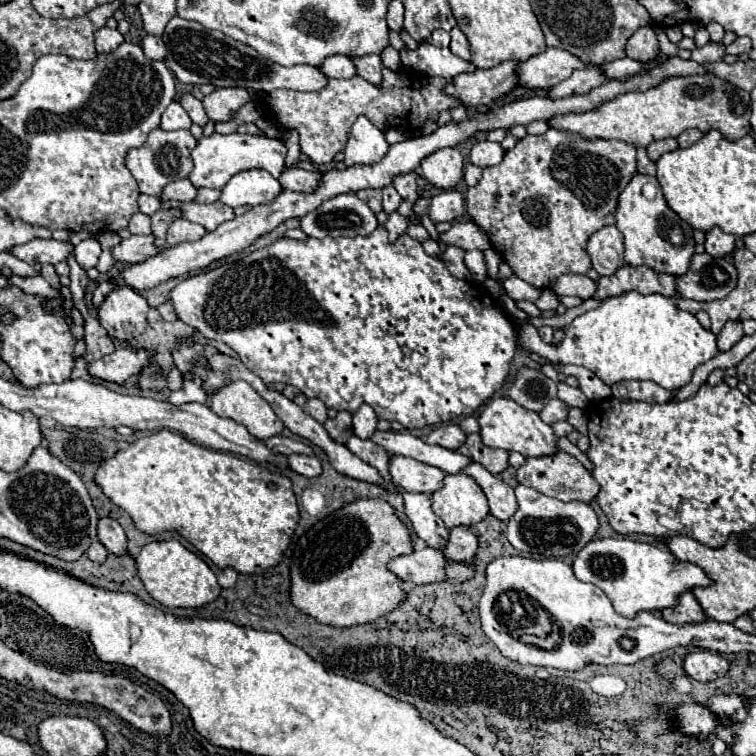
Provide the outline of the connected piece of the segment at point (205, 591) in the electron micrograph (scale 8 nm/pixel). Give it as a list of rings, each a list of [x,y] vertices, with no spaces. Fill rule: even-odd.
[[[179,540],[167,542],[151,542],[145,544],[137,556],[137,572],[147,588],[147,592],[167,608],[199,608],[213,602],[221,586],[217,582],[215,572],[207,566],[203,558],[187,550]]]

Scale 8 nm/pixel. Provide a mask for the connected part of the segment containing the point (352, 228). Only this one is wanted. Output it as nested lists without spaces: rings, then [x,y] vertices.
[[[353,192],[329,198],[301,218],[301,230],[313,238],[367,236],[375,232],[377,226],[377,218],[371,208]]]

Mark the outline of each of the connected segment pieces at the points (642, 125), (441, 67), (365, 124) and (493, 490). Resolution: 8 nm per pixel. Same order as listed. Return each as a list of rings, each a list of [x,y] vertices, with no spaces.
[[[705,72],[695,76],[671,76],[649,90],[619,94],[595,110],[551,116],[547,124],[555,130],[579,134],[587,140],[621,140],[637,148],[647,148],[655,140],[677,138],[683,130],[689,128],[697,128],[701,132],[719,130],[725,138],[739,140],[751,132],[749,116],[749,94],[741,88],[735,88],[731,82],[711,78],[709,72]]]
[[[429,42],[419,44],[415,50],[403,48],[399,50],[401,62],[405,68],[411,68],[417,74],[423,76],[441,76],[441,78],[453,78],[461,72],[473,72],[475,66],[471,62],[459,60],[449,52],[449,48],[437,48]]]
[[[359,116],[349,132],[349,142],[345,148],[347,166],[373,166],[381,162],[387,154],[389,144],[385,134],[375,128],[365,116]]]
[[[471,464],[469,468],[465,468],[465,474],[469,474],[481,486],[481,490],[485,492],[485,496],[489,500],[491,514],[495,518],[507,522],[511,518],[511,512],[515,512],[513,488],[509,484],[505,484],[503,480],[499,480],[497,476],[493,476],[481,464]]]

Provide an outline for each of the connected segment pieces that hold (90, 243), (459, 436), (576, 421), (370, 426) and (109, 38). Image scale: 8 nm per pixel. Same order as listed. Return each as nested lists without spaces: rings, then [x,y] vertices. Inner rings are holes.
[[[95,238],[83,240],[79,246],[75,246],[75,258],[83,270],[95,268],[99,256],[101,256],[101,244]]]
[[[443,424],[443,426],[437,426],[431,430],[431,434],[427,436],[427,442],[457,450],[465,444],[465,438],[467,438],[467,434],[457,424]]]
[[[571,408],[569,410],[569,418],[567,418],[569,424],[573,424],[573,428],[579,432],[579,434],[587,434],[587,414],[579,408]]]
[[[363,404],[355,414],[353,414],[353,434],[361,440],[371,438],[371,434],[377,428],[377,416],[371,406]]]
[[[107,26],[97,30],[97,34],[95,34],[95,48],[101,54],[113,52],[121,42],[123,42],[123,36],[119,34],[119,30],[113,30],[113,28],[107,28]]]

